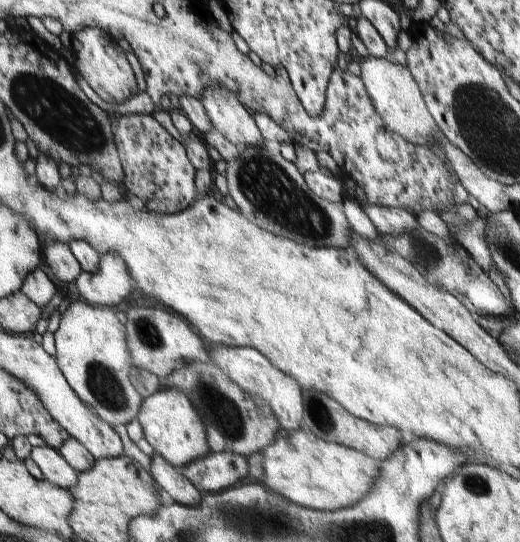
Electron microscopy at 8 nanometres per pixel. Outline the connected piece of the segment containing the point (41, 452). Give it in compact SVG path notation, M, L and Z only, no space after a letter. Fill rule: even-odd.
M31 447L29 457L33 459L33 463L37 463L47 483L61 489L69 489L77 483L77 471L73 471L73 467L65 463L65 459L53 447Z

